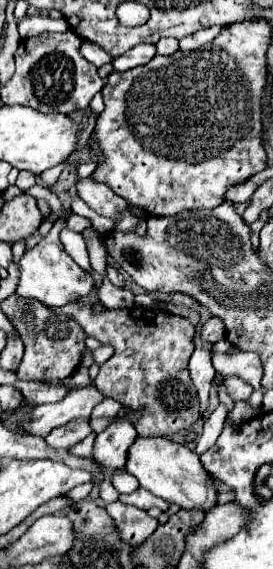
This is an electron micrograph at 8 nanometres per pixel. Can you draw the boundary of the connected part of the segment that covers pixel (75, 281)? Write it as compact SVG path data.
M58 219L52 226L50 232L34 246L34 248L30 248L30 250L26 250L24 252L24 256L20 258L20 262L18 262L18 270L20 270L20 280L18 280L18 286L16 286L16 294L20 294L20 296L24 296L24 298L36 298L36 300L40 300L40 302L44 302L46 306L50 306L50 308L56 308L56 306L64 306L64 304L68 304L68 302L74 302L74 300L80 300L80 298L84 298L84 296L88 296L90 292L92 292L92 288L94 288L94 280L92 280L92 276L88 274L88 272L84 272L66 252L64 252L64 248L62 248L62 244L60 244L60 238L58 238L58 234L60 234L61 230L65 227L65 219Z

